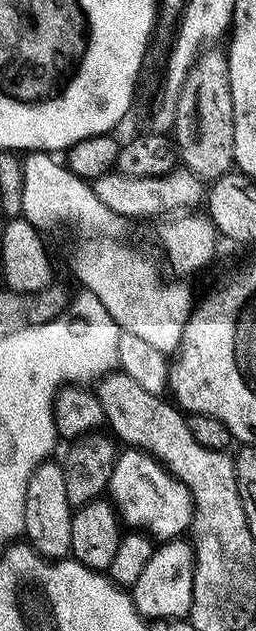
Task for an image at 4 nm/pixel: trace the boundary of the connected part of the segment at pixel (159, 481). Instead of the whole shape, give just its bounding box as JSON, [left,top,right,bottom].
[106,447,195,542]

